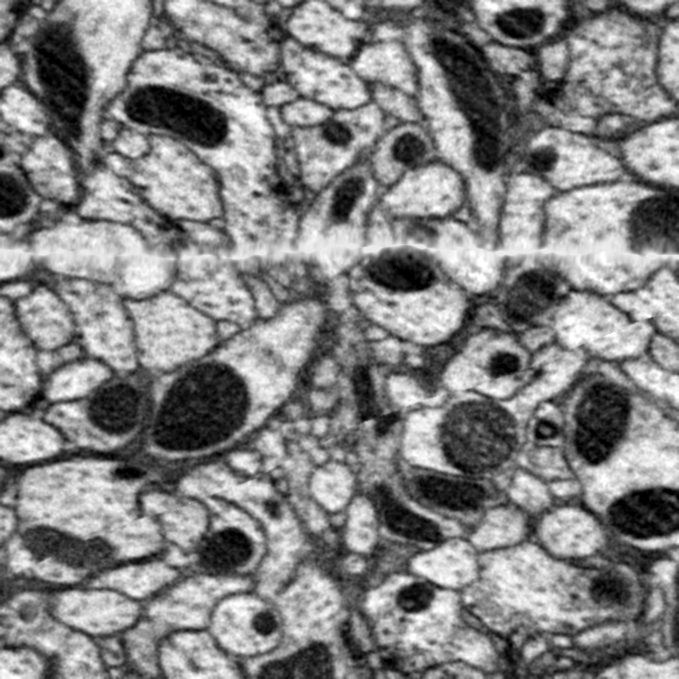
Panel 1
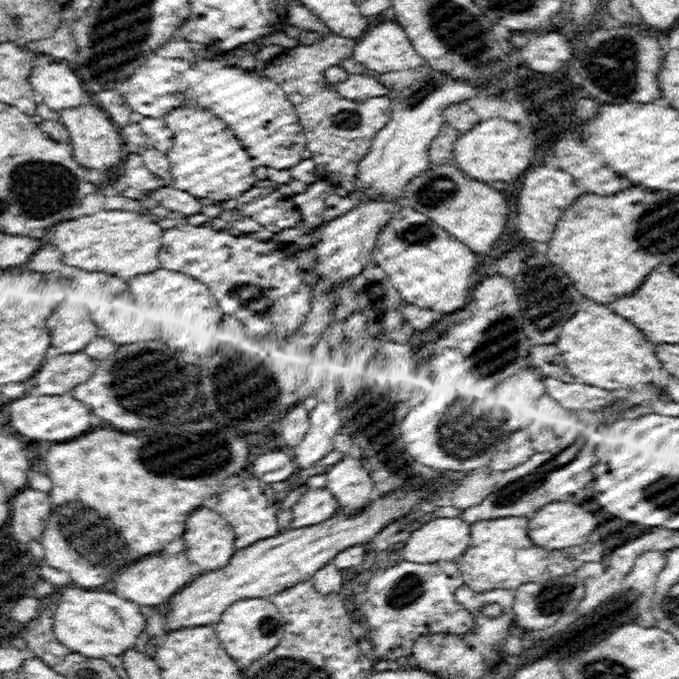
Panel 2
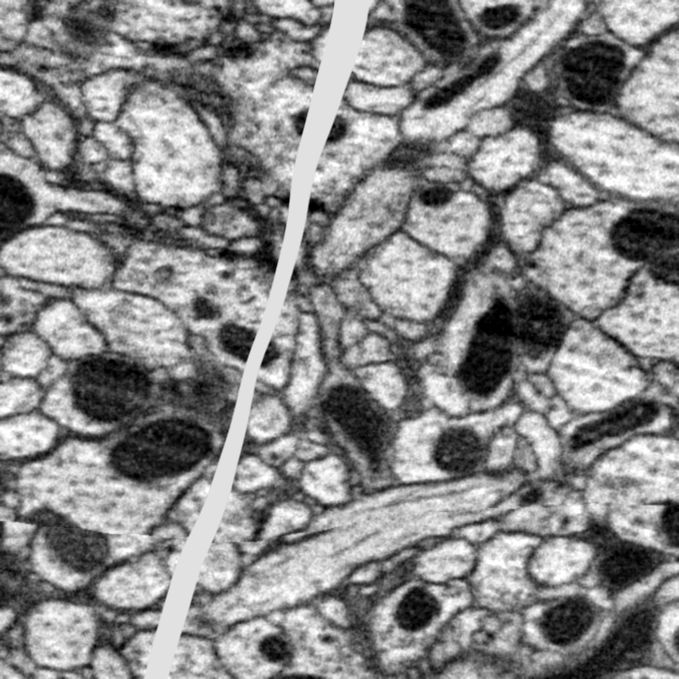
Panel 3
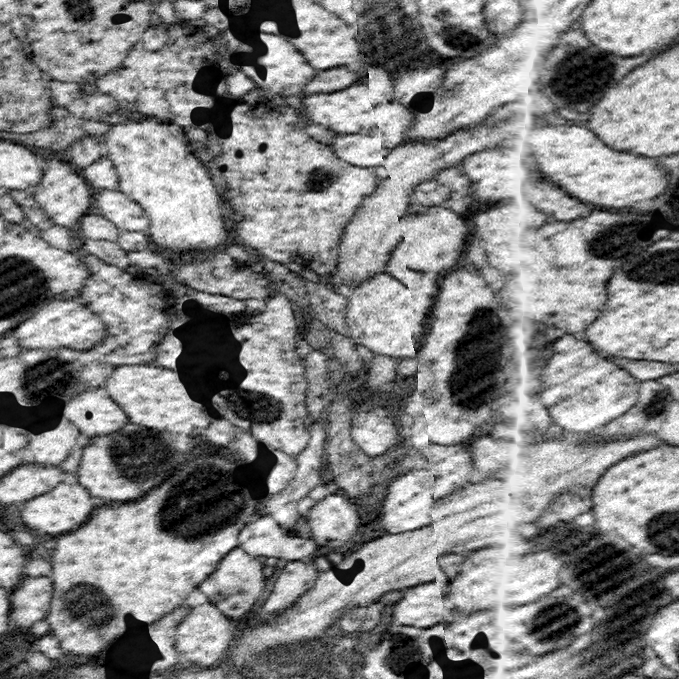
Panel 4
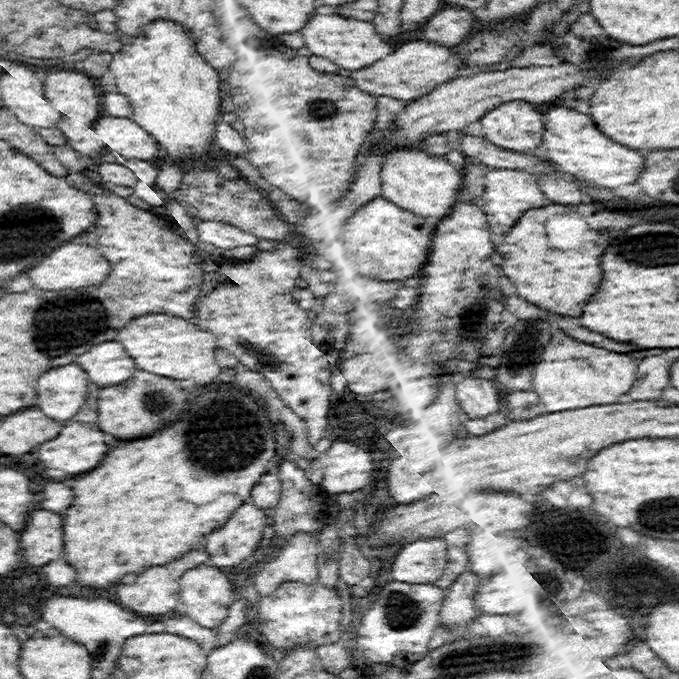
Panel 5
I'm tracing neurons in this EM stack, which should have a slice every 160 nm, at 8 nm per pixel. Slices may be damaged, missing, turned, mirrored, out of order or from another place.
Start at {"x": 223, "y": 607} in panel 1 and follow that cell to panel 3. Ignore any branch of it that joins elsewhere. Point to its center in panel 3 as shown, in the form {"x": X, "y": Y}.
{"x": 254, "y": 650}

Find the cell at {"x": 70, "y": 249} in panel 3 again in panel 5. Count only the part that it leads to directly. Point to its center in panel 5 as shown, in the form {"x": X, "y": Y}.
{"x": 74, "y": 266}

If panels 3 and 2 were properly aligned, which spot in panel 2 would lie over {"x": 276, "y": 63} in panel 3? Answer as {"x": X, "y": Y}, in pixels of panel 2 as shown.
{"x": 312, "y": 68}

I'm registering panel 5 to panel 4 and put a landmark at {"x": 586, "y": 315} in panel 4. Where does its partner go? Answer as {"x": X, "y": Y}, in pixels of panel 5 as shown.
{"x": 583, "y": 292}

